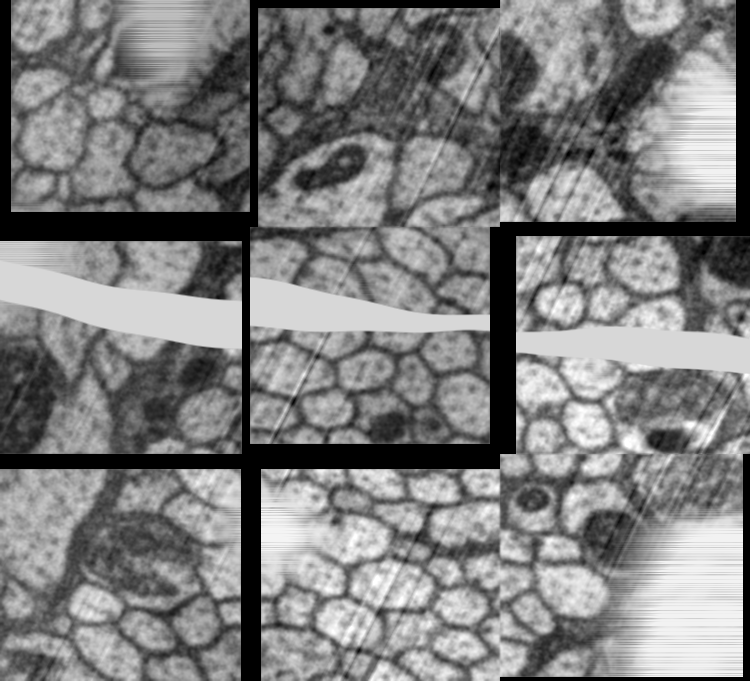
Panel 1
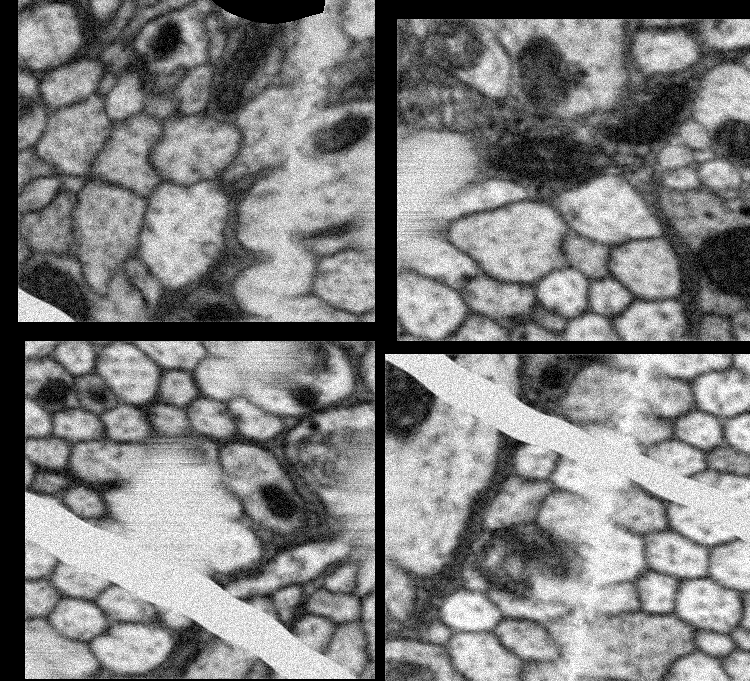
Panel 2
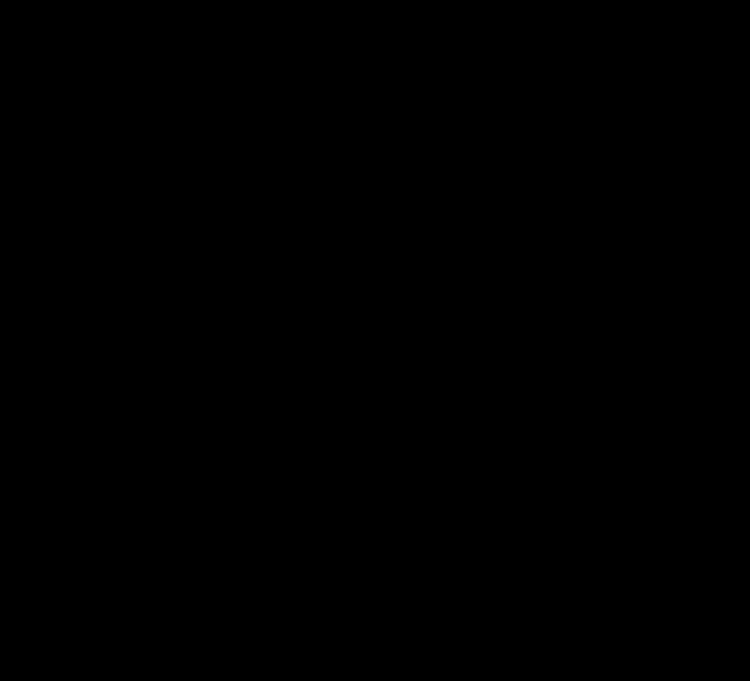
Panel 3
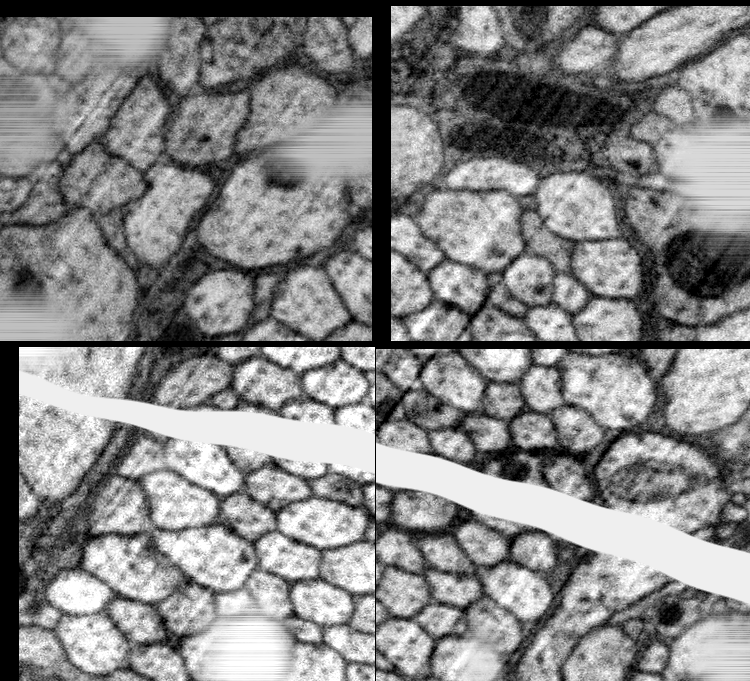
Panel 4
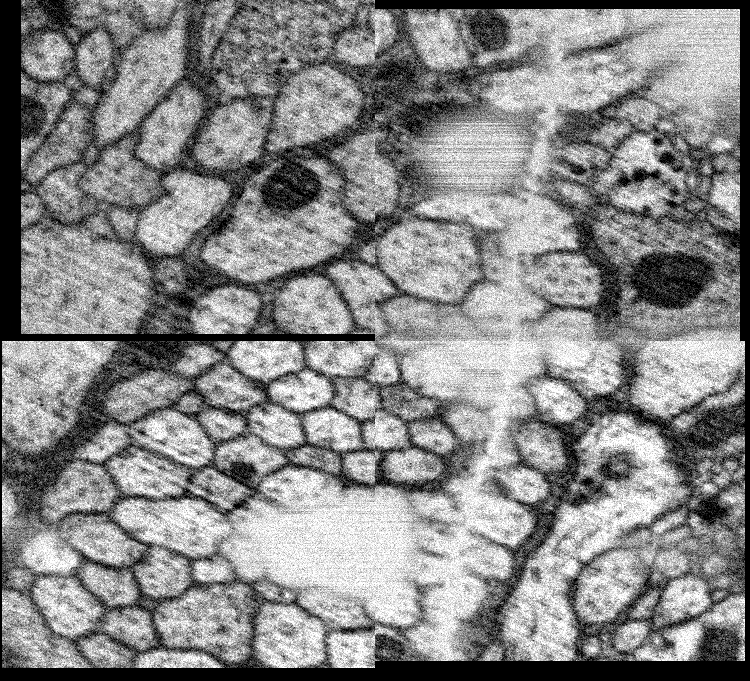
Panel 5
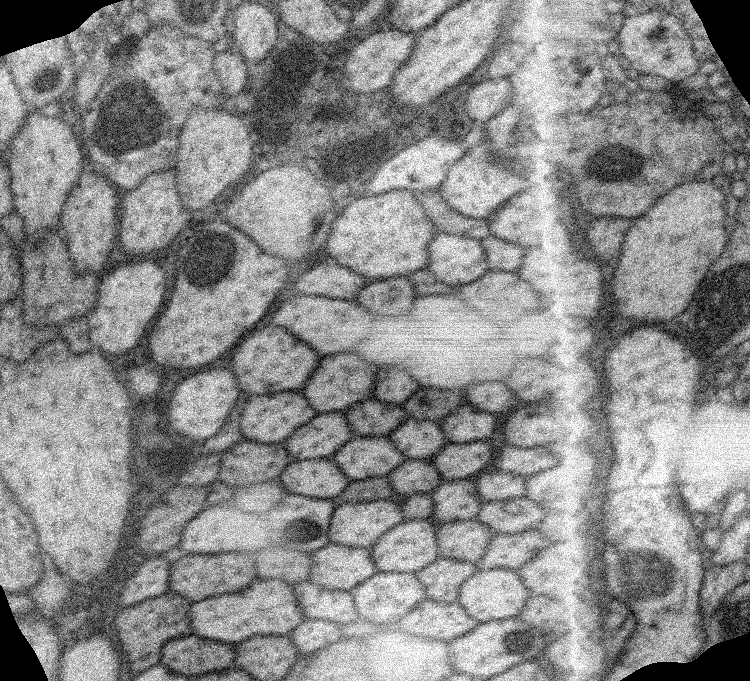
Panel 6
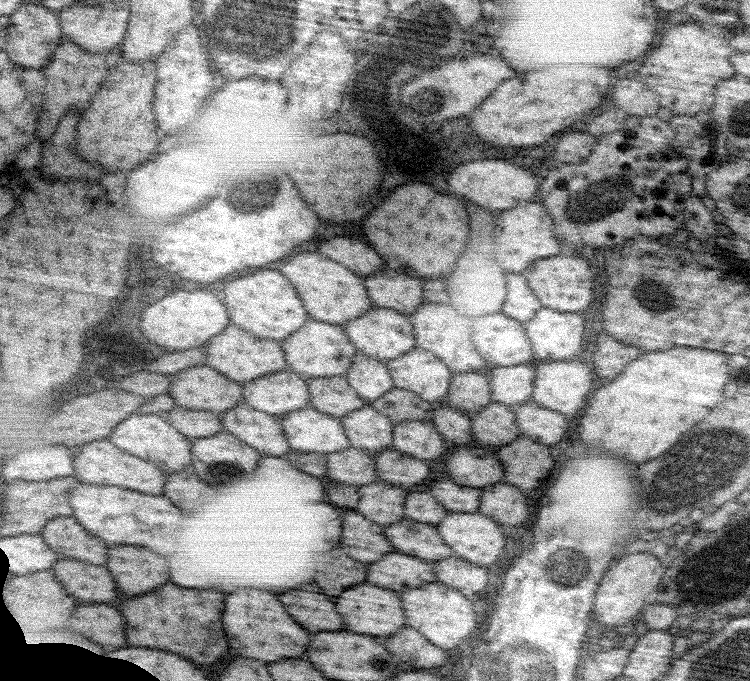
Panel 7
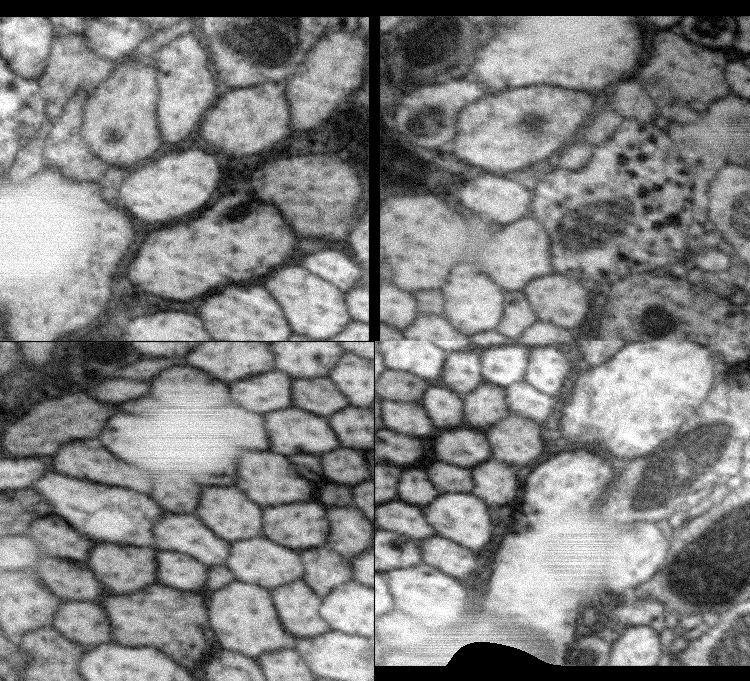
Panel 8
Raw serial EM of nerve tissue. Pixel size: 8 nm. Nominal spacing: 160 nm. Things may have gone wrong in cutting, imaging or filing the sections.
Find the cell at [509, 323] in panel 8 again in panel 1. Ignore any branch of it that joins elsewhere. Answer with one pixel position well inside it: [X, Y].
[607, 302]

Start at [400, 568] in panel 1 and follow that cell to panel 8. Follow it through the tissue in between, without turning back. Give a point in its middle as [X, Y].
[300, 525]

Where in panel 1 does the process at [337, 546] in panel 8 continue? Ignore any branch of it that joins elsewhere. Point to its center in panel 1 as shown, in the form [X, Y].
[464, 607]

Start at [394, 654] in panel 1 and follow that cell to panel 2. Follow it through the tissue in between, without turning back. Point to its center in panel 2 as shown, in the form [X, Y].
[34, 598]

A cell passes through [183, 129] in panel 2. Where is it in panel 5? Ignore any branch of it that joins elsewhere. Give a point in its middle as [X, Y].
[236, 133]

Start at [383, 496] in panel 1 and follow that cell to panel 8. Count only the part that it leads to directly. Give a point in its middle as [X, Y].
[290, 431]

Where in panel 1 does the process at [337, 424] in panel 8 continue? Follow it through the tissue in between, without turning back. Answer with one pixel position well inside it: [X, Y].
[434, 488]

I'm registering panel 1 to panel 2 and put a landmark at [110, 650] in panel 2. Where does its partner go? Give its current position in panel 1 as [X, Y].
[476, 676]

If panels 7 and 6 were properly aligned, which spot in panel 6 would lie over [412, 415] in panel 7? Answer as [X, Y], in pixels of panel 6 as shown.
[440, 405]

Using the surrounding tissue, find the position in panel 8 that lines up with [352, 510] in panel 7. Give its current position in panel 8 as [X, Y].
[350, 511]

